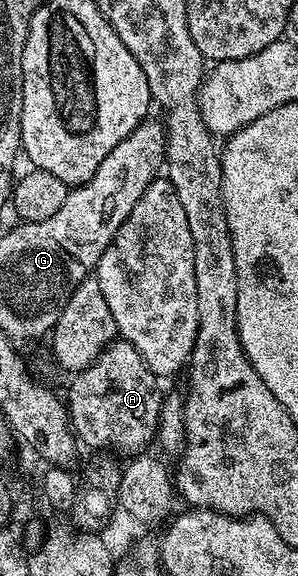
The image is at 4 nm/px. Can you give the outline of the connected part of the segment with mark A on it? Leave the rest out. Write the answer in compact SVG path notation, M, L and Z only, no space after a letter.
M113 340L105 350L100 353L98 360L94 360L94 364L90 364L86 369L79 371L75 375L76 378L72 382L72 387L69 388L68 394L66 393L66 405L68 408L68 416L72 420L72 429L79 441L84 442L88 446L93 446L91 449L96 452L111 452L117 456L139 456L149 449L148 441L151 443L156 436L156 429L158 428L158 416L160 415L160 404L162 401L162 389L158 383L158 376L154 371L148 367L142 360L142 356L138 356L138 352L134 349L129 342L123 340Z

